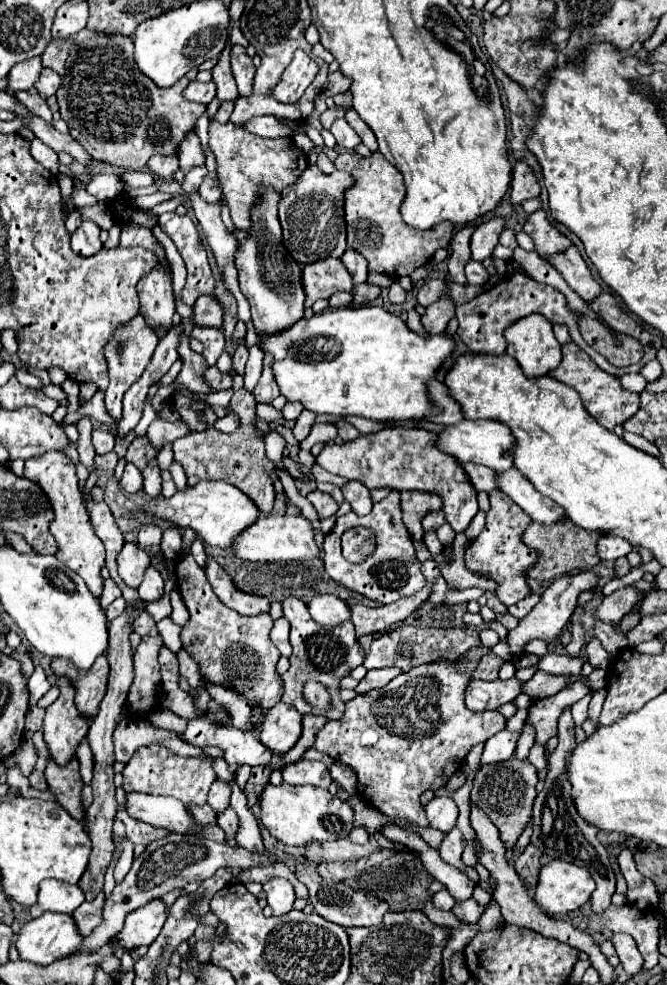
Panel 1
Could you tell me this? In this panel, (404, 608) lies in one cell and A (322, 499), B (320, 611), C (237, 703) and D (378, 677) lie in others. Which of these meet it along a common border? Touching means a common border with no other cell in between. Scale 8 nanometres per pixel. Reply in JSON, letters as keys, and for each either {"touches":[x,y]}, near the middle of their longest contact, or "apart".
{"A":"apart","B":{"touches":[350,609]},"C":"apart","D":"apart"}

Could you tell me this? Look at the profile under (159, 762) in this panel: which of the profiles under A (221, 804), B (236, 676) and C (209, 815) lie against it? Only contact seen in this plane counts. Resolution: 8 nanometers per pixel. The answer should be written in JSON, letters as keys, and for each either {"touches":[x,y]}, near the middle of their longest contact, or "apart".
{"A":{"touches":[209,790]},"B":"apart","C":{"touches":[197,804]}}

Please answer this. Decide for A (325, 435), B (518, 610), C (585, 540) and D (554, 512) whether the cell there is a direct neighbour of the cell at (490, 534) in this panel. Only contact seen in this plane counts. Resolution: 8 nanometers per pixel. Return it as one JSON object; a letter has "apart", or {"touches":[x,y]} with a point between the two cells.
{"A":"apart","B":{"touches":[520,600]},"C":{"touches":[528,548]},"D":{"touches":[515,503]}}

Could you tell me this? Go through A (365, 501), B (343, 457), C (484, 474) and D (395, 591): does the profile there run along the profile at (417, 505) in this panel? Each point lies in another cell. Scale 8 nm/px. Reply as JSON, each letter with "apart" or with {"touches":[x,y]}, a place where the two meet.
{"A":"apart","B":{"touches":[428,492]},"C":"apart","D":{"touches":[402,520]}}

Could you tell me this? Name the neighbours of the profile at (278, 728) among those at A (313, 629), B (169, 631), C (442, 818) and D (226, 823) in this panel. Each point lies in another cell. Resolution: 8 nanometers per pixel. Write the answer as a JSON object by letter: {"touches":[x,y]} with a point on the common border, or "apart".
{"A":{"touches":[292,706]},"B":"apart","C":"apart","D":"apart"}

